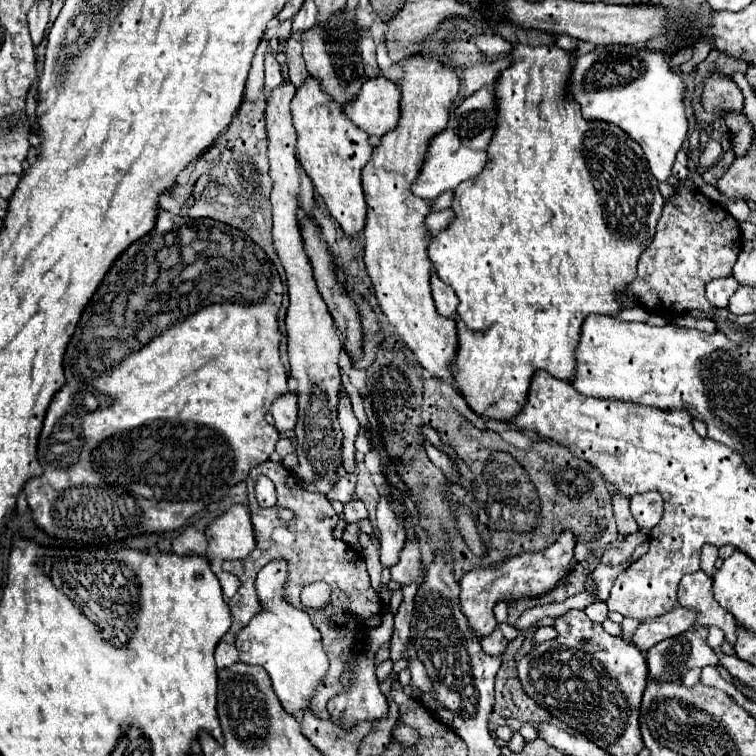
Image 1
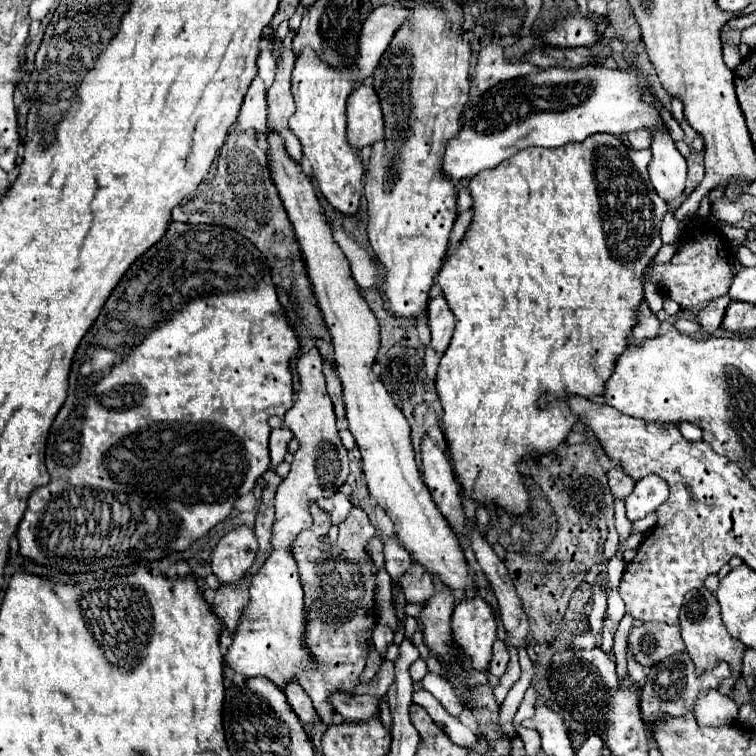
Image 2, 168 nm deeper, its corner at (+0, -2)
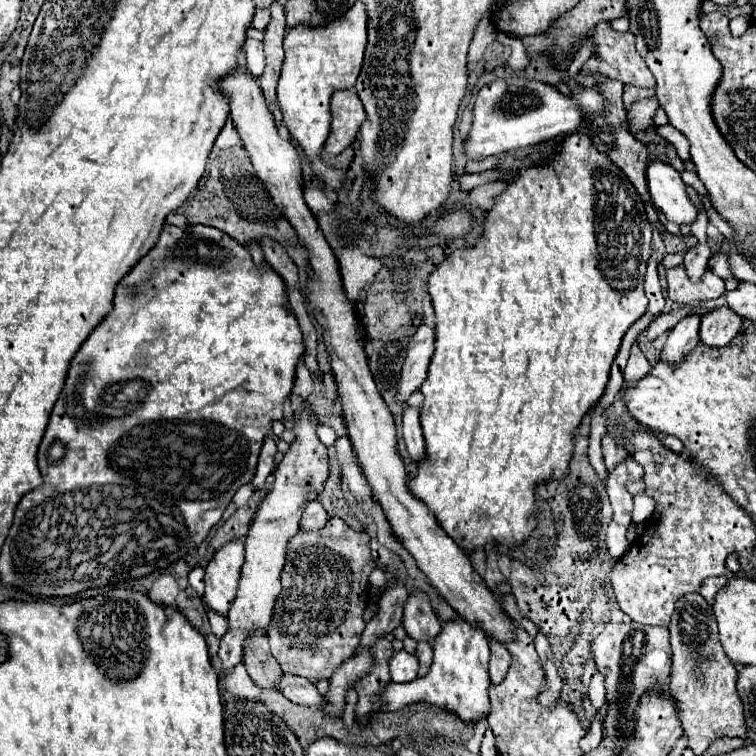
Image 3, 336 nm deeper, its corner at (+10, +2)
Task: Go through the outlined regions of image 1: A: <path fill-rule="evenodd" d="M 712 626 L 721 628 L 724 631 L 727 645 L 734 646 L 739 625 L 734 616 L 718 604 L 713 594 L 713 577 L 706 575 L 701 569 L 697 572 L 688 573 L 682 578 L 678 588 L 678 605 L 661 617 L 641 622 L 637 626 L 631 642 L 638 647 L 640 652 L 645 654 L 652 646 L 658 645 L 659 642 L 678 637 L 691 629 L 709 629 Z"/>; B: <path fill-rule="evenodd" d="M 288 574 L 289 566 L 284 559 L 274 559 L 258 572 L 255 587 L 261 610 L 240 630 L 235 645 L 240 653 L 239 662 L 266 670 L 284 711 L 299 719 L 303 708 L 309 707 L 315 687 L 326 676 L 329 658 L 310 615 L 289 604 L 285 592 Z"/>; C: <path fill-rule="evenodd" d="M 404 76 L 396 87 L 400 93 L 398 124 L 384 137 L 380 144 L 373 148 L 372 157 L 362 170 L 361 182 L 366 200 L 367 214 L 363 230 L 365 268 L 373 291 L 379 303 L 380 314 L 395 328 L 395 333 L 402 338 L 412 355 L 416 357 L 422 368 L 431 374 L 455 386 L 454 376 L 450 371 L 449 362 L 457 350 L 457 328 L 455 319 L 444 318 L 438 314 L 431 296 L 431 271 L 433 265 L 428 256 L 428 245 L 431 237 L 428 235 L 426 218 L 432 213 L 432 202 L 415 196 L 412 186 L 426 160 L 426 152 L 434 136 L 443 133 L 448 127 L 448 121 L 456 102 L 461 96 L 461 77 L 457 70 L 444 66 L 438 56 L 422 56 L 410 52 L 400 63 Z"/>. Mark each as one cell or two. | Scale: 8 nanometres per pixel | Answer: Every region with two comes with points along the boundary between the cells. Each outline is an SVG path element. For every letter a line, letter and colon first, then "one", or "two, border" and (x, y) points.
A: two, border (678, 605), (689, 609), (694, 614), (693, 628)
B: one
C: one

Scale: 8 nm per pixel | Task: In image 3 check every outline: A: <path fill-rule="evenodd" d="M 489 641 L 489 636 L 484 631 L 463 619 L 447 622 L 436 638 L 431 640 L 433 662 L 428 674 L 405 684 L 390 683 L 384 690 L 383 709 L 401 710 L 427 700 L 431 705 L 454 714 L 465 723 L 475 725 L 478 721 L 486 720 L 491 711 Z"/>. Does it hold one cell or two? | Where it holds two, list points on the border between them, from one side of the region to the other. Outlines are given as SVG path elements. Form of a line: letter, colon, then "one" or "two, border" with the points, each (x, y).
A: one

